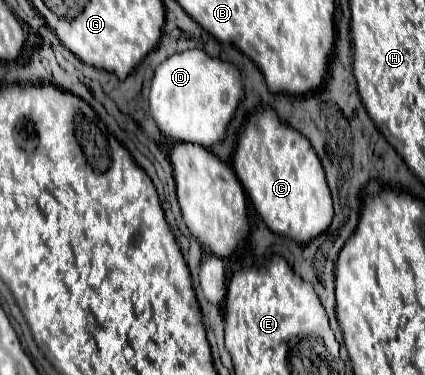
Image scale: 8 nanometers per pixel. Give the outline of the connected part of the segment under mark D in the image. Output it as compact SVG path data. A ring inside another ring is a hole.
M192 49L176 53L158 65L148 99L152 117L164 137L210 149L224 139L226 127L242 95L240 73L236 67L222 59L208 57L200 49Z

